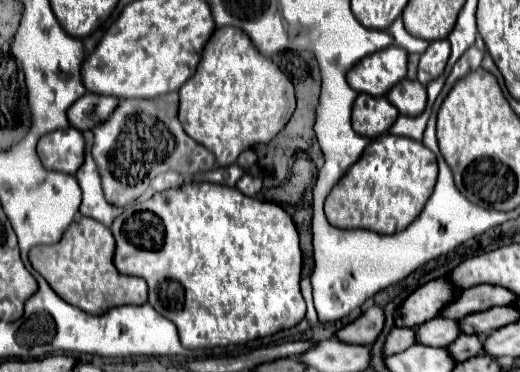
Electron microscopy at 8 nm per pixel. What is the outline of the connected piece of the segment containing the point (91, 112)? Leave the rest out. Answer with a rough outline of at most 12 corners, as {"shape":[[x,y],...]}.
{"shape":[[86,92],[68,110],[80,132],[102,124],[118,106],[110,96]]}

